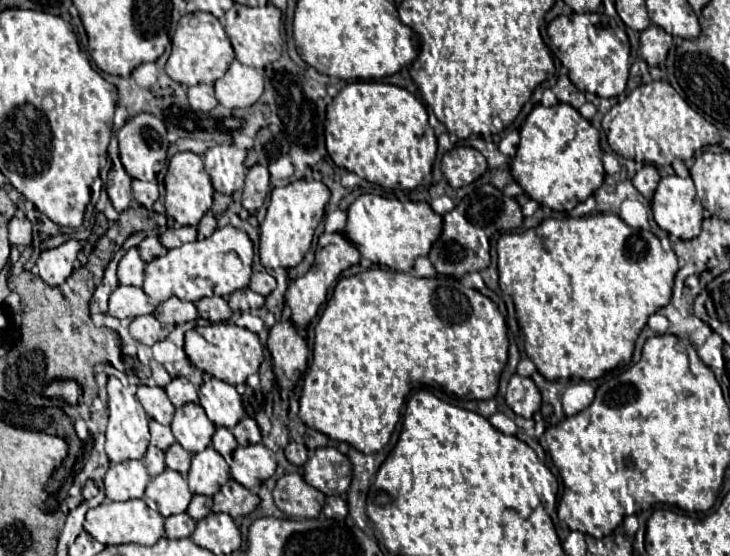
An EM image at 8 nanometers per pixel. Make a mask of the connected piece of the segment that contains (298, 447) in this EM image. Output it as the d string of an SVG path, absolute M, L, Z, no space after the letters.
M289 442L289 446L285 448L285 456L291 464L295 466L303 466L308 459L308 450L304 444L297 444L297 442Z

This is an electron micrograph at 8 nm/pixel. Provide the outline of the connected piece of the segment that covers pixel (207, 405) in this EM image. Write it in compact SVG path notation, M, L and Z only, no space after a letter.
M217 378L207 380L200 387L199 402L215 426L225 426L233 430L235 424L245 416L243 402L235 386Z

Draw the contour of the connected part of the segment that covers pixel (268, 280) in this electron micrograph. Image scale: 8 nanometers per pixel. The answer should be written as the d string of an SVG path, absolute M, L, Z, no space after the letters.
M253 272L251 284L249 284L249 288L253 292L257 292L261 296L267 296L271 290L275 290L275 286L277 286L277 282L275 282L275 278L271 274L267 274L267 272Z

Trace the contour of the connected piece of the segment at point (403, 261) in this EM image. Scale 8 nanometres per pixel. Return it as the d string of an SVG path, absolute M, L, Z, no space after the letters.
M361 194L347 210L347 226L345 226L345 236L357 246L359 254L375 264L385 264L391 270L399 272L409 272L419 256L427 256L433 242L439 238L443 226L443 218L431 210L427 202L399 202L399 200L389 200L377 194Z

